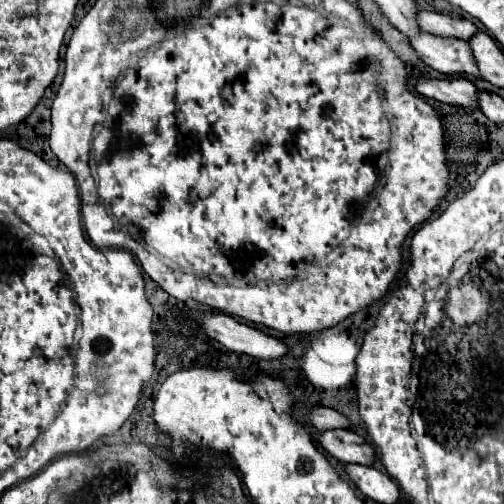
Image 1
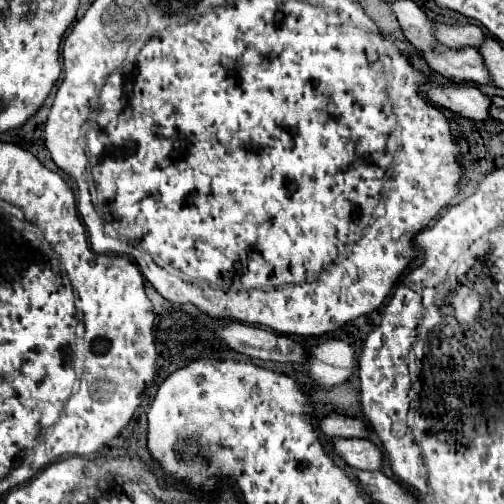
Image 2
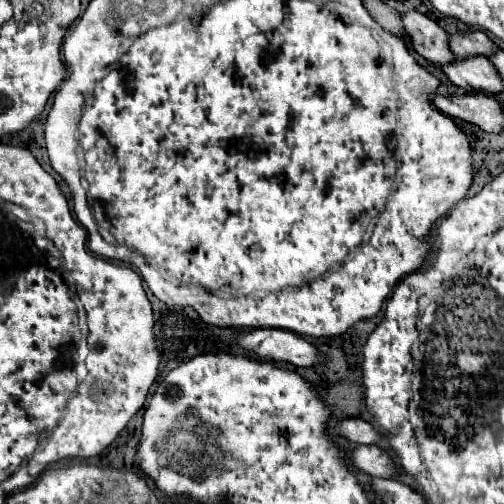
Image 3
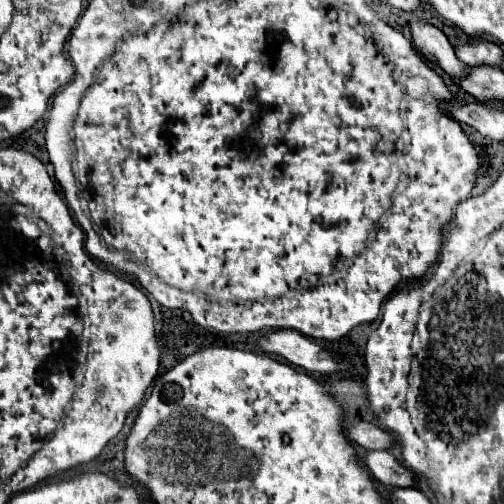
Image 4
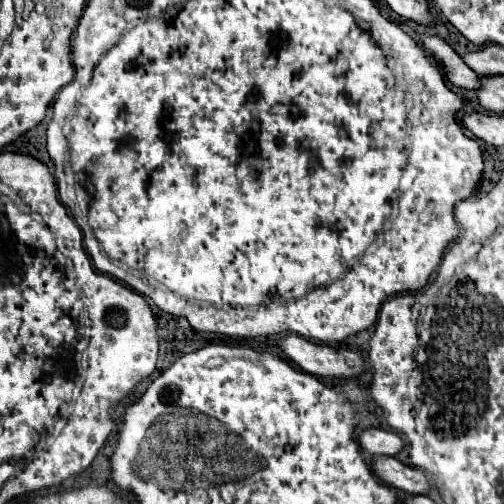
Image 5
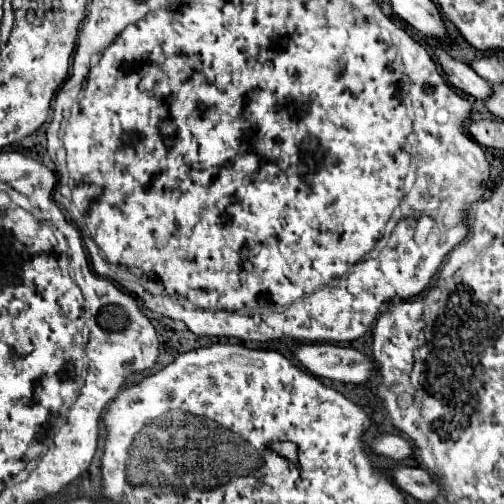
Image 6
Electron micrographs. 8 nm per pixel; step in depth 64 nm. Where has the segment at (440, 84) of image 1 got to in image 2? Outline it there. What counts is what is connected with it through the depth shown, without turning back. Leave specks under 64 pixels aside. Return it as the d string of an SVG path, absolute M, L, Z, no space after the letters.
M454 84L450 88L446 88L446 86L430 88L428 100L432 100L434 104L438 104L442 108L448 108L468 120L474 120L474 122L492 120L492 116L490 116L492 100L488 96L484 96L476 86Z

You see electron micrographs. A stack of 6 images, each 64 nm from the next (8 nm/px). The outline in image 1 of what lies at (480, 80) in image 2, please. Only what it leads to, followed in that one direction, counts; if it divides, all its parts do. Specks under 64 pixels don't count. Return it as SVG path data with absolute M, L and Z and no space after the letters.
M420 32L420 36L412 38L412 48L430 68L438 70L444 76L474 76L482 78L478 64L472 56L472 48L464 40L430 36L428 32Z

